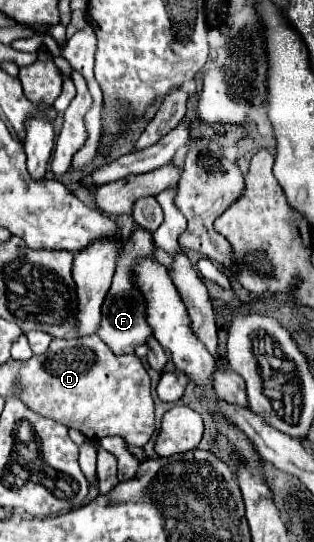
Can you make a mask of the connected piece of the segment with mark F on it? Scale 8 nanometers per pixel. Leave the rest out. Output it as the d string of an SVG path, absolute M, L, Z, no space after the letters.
M134 229L130 239L126 241L122 255L118 257L118 265L116 265L116 273L114 273L114 281L112 287L104 299L104 309L102 309L102 319L100 319L100 329L96 331L100 335L100 339L116 353L134 353L134 349L138 345L148 343L148 337L152 337L152 327L146 321L146 301L136 285L136 261L142 257L154 257L154 239L152 233L146 229Z

